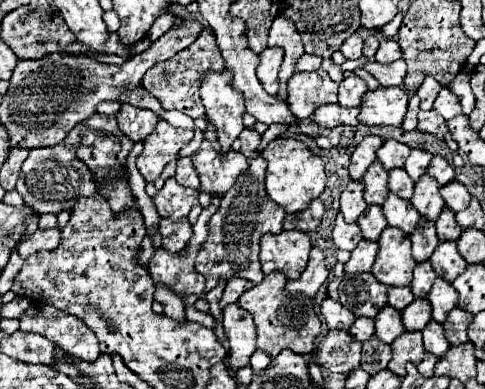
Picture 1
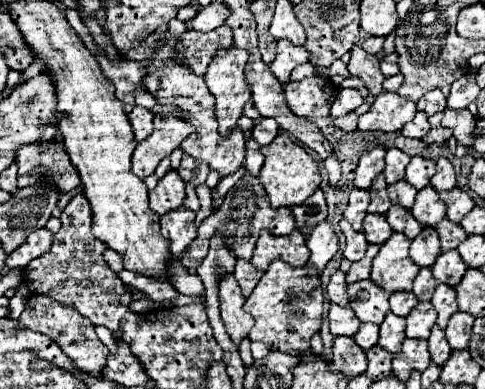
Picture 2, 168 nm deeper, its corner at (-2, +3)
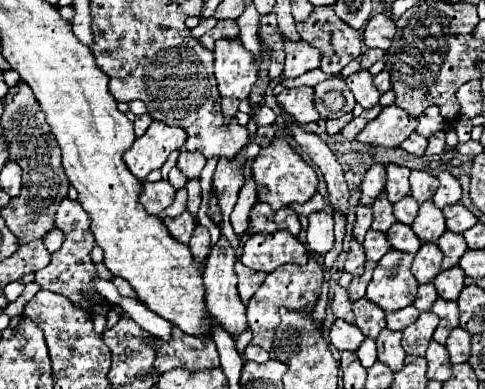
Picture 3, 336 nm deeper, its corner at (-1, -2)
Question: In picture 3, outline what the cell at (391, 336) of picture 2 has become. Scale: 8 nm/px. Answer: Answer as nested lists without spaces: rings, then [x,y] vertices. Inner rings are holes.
[[[385,328],[377,338],[377,354],[379,354],[379,362],[387,364],[393,372],[399,372],[407,356],[401,346],[401,334]]]

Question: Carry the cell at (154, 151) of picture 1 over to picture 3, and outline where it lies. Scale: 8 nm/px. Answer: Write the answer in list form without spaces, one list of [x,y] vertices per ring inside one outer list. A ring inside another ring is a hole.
[[[153,122],[147,132],[133,142],[133,146],[123,154],[123,162],[141,182],[149,172],[161,168],[173,150],[185,144],[185,132],[177,126],[167,126]]]

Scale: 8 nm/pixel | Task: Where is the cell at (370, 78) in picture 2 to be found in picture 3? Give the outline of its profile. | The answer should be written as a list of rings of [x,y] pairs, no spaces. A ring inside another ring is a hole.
[[[361,70],[361,72],[353,74],[353,76],[349,76],[347,78],[347,86],[353,92],[357,104],[361,104],[365,110],[373,108],[375,104],[379,104],[379,96],[381,94],[373,86],[373,76],[371,76],[369,70]]]

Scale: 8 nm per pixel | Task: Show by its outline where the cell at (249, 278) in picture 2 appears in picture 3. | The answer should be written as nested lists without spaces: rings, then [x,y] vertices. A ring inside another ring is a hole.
[[[239,260],[235,264],[235,272],[237,272],[237,278],[239,278],[239,284],[237,284],[237,290],[239,290],[239,296],[241,296],[241,302],[247,304],[249,298],[255,294],[255,290],[263,284],[265,280],[265,272],[255,272],[247,266],[243,266]]]

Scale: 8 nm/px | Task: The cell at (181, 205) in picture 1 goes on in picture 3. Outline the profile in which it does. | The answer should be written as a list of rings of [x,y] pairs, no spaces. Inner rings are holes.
[[[167,180],[143,182],[143,192],[139,194],[139,202],[143,204],[143,208],[155,216],[163,208],[167,208],[173,202],[173,198],[175,198],[175,188]]]

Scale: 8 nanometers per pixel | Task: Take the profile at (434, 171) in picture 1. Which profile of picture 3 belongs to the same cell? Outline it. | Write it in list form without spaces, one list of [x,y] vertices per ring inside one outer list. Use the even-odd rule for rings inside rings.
[[[441,172],[439,174],[439,190],[433,196],[433,202],[437,208],[445,208],[449,204],[457,204],[461,200],[461,186],[457,182],[455,176],[451,176],[449,172]]]

